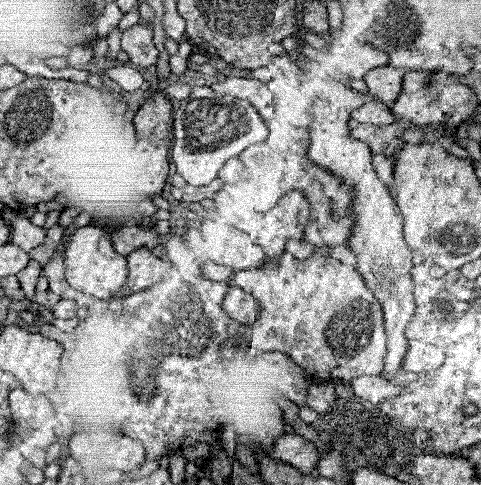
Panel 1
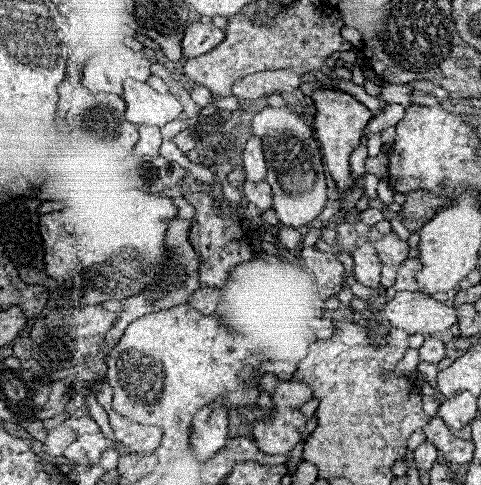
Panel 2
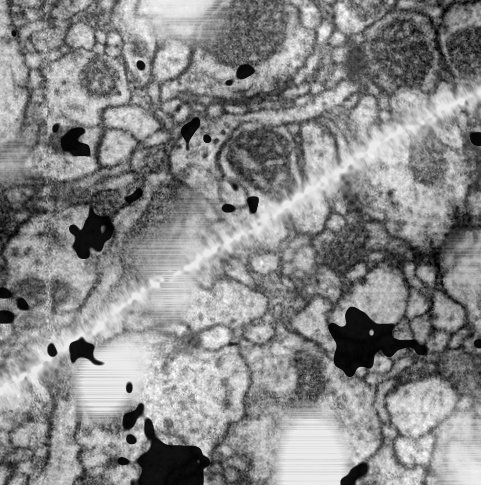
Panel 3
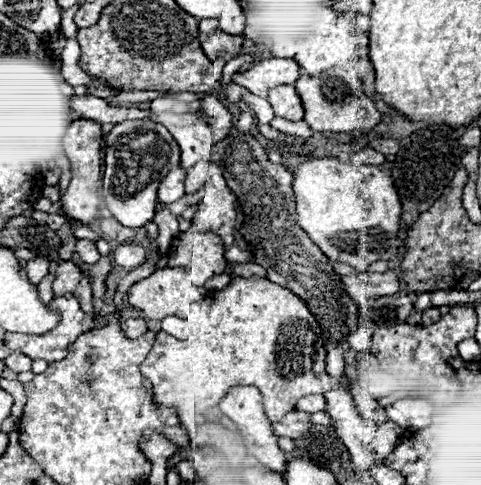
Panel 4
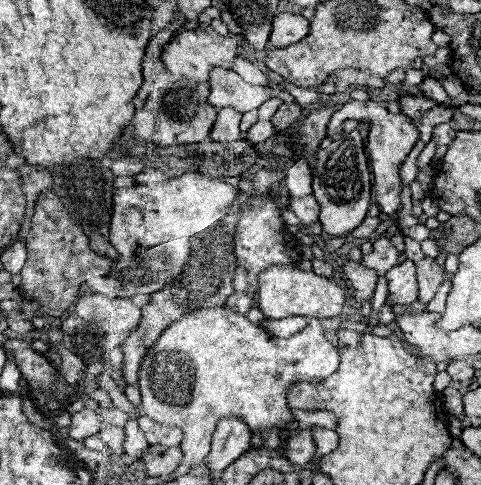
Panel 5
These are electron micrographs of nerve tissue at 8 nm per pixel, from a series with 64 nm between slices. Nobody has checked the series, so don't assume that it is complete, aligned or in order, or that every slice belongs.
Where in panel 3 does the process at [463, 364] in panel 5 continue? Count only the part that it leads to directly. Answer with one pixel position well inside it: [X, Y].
[378, 364]

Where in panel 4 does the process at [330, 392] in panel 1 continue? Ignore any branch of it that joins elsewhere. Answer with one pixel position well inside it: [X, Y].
[294, 424]

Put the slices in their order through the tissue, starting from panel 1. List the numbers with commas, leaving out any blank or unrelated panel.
1, 3, 4, 5, 2

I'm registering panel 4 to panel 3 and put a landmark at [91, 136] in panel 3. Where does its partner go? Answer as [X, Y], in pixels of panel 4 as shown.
[312, 90]

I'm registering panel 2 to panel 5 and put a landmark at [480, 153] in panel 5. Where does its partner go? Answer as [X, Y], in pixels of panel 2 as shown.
[432, 130]

